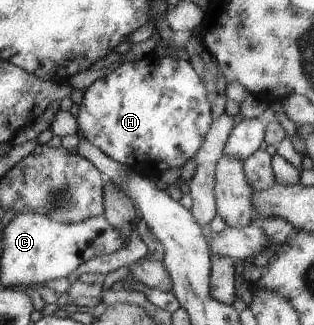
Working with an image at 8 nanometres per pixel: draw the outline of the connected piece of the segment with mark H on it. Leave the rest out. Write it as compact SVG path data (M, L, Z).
M151 52L139 61L121 63L84 91L77 113L78 132L111 160L131 169L133 173L157 180L164 171L183 167L189 160L194 160L209 133L213 120L212 105L201 81L193 65L178 57L158 57Z

